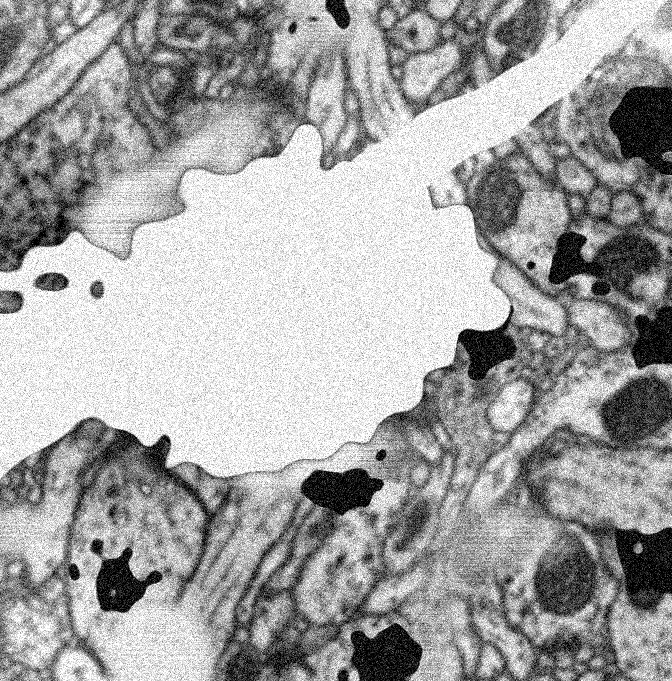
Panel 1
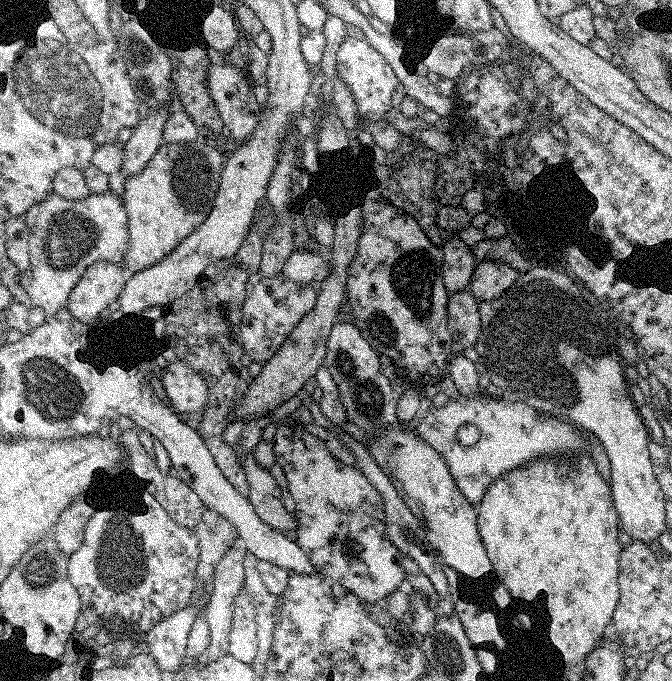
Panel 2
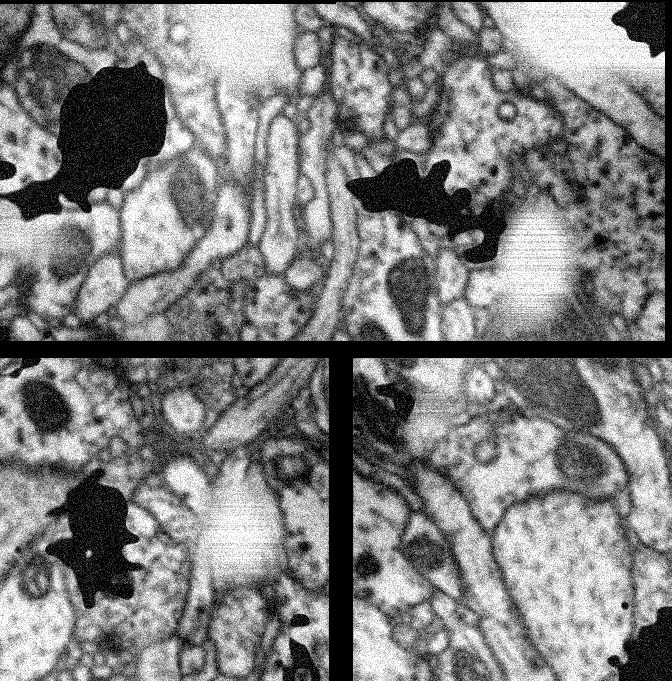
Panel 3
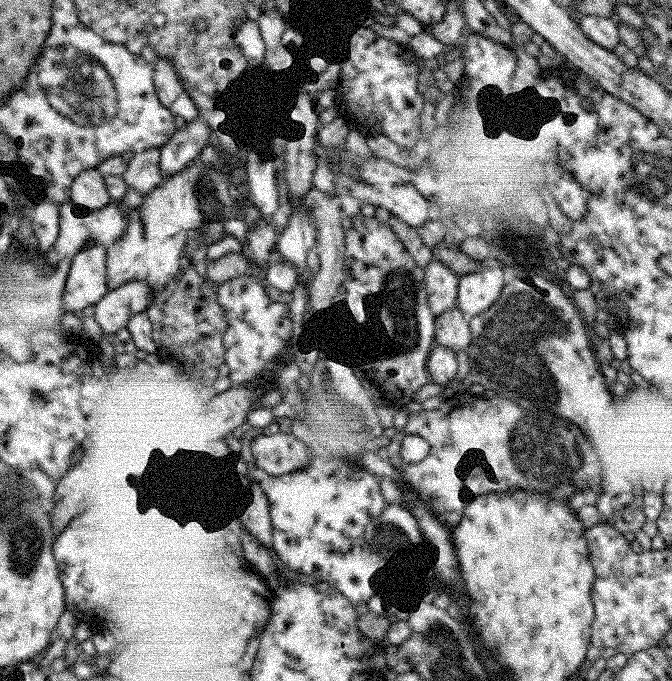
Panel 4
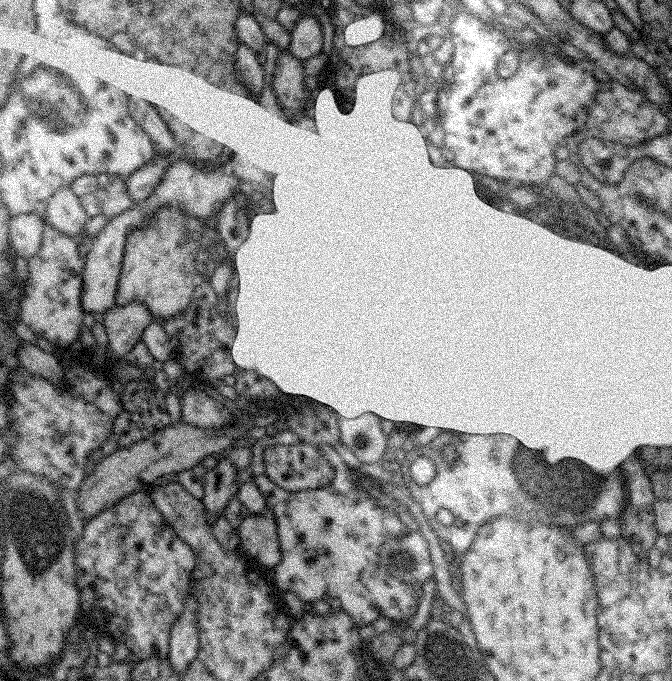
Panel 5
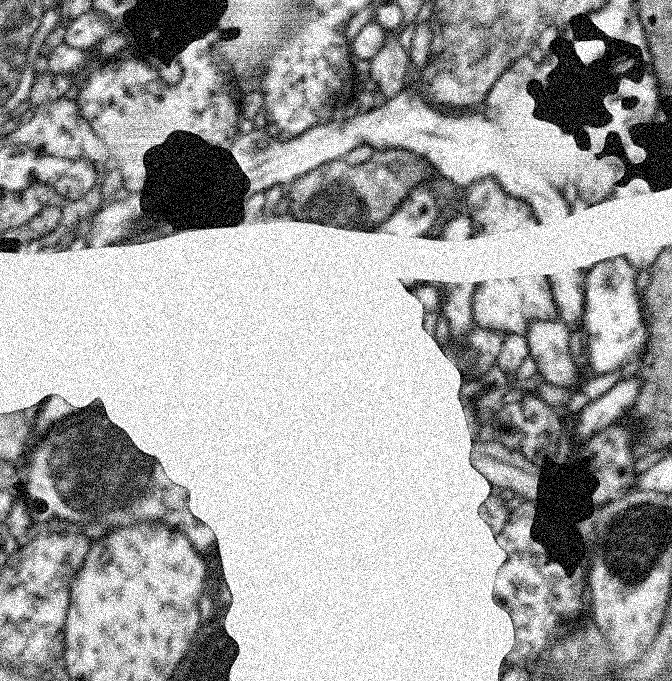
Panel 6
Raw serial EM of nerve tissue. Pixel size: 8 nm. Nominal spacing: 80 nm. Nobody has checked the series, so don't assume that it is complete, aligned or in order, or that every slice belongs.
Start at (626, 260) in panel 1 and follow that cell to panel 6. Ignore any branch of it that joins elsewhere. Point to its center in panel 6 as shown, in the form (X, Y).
(613, 322)

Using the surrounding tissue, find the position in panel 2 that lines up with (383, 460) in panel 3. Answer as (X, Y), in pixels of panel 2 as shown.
(366, 443)

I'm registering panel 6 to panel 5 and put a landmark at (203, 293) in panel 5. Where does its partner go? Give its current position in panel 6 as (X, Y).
(464, 297)

